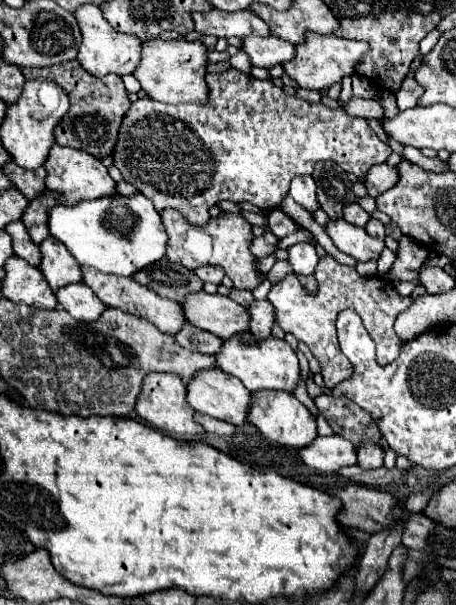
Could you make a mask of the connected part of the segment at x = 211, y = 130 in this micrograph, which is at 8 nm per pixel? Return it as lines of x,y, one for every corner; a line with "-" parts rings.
228,68
226,72
220,72
220,74
206,74
206,82
208,82
208,102
206,104
160,104
156,100
150,100
150,98
142,98
142,100
136,100
128,114
124,116
124,122
120,126
120,134
118,134
118,142
114,146
114,152
112,152
112,160
114,160
114,166
120,170
122,178
130,184
134,184
134,188
144,194
148,200
152,200
152,204
156,206
156,210
164,210
164,208
176,208
180,210
190,224
196,224
196,226
204,226
208,220
210,220
210,214
208,214
208,208
212,204
216,204
218,200
232,200
232,202
242,202
242,200
248,200
252,202
254,206
262,208
262,210
274,210
280,206
282,198
288,194
288,186
292,182
294,176
302,176
302,174
312,174
314,170
314,164
320,162
320,160
332,160
336,164
340,164
342,170
346,172
352,172
356,174
358,178
366,176
366,172
374,166
374,164
382,164
386,162
386,158
392,154
392,148
388,144
384,144
376,132
368,126
368,122
364,118
350,118
348,114
344,114
342,108
326,108
322,102
318,104
310,104
306,100
302,100
300,96
288,96
282,88
278,88
272,80
258,80
254,76
248,76
236,68

